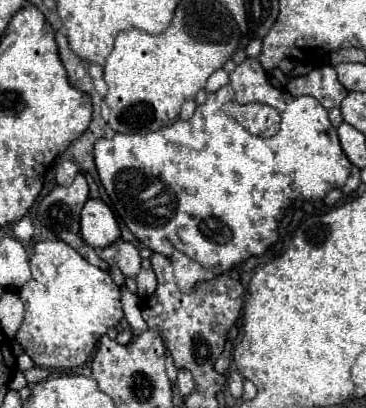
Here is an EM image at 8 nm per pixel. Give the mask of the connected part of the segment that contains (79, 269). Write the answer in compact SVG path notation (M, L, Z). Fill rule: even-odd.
M62 240L36 242L30 252L30 270L30 282L20 288L26 316L16 340L36 366L82 366L106 330L124 318L120 306L120 288L116 288L106 270L88 264L72 246Z

